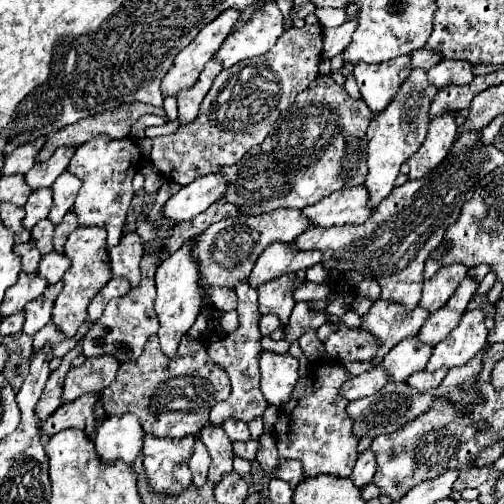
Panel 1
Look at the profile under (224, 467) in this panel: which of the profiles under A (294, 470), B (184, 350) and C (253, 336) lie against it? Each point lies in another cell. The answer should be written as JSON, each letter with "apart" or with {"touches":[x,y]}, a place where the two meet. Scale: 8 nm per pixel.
{"A":"apart","B":{"touches":[201,427]},"C":{"touches":[214,424]}}

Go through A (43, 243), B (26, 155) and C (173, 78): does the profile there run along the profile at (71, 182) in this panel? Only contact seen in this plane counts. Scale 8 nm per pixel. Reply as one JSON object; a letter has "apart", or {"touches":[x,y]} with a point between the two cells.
{"A":{"touches":[51,221]},"B":"apart","C":"apart"}

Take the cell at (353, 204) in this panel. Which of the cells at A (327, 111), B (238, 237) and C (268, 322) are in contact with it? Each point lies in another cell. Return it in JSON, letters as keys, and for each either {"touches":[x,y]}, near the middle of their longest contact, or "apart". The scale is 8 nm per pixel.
{"A":{"touches":[332,193]},"B":{"touches":[307,217]},"C":"apart"}

